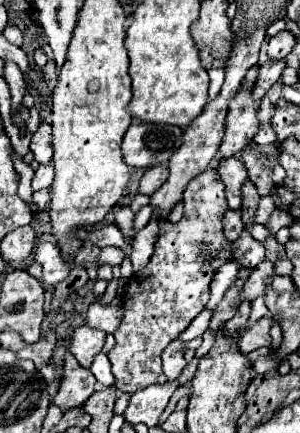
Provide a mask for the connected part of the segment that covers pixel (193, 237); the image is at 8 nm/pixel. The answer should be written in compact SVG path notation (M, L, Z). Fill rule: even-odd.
M209 167L203 171L197 179L189 183L185 189L185 211L179 223L167 223L165 227L159 227L159 239L155 245L155 253L147 267L141 269L139 275L127 281L127 289L123 295L123 319L121 325L115 331L115 347L107 353L111 361L111 371L115 375L115 387L123 393L135 393L139 389L145 389L153 383L167 383L167 377L161 369L161 353L163 349L177 339L189 323L205 309L209 301L209 283L213 279L213 273L223 263L231 261L231 241L223 235L223 213L229 209L225 203L225 189L221 181L215 175L215 169Z

